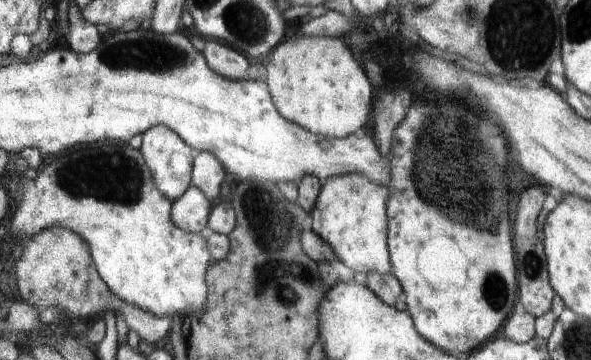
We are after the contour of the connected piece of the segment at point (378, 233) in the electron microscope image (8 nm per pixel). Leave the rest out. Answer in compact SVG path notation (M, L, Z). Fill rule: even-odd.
M361 173L334 176L321 184L320 195L313 206L310 228L327 242L339 260L363 278L368 272L389 273L391 257L387 244L387 186L371 182Z

